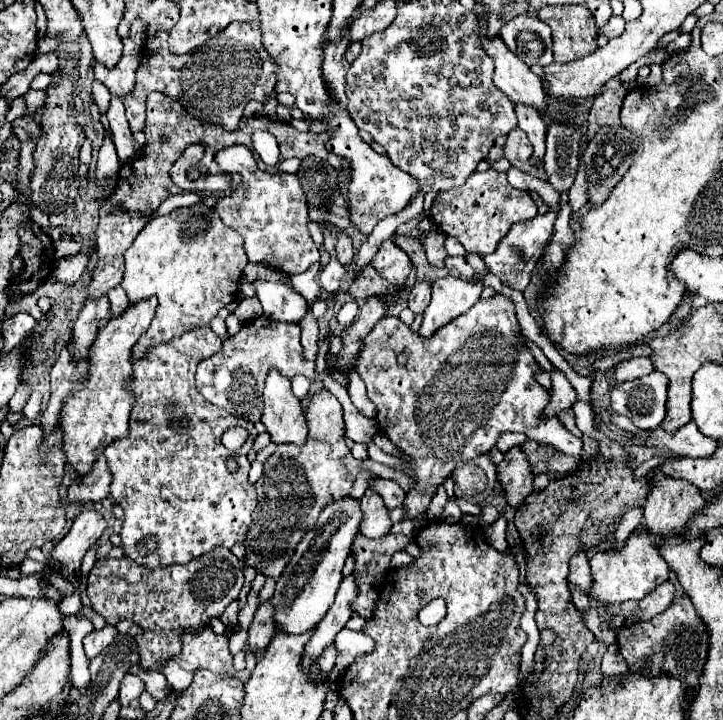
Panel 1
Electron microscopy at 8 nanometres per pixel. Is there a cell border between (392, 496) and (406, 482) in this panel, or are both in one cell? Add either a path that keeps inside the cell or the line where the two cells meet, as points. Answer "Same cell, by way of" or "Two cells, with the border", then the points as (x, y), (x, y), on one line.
Two cells, with the border (375, 478), (394, 480), (406, 493)

